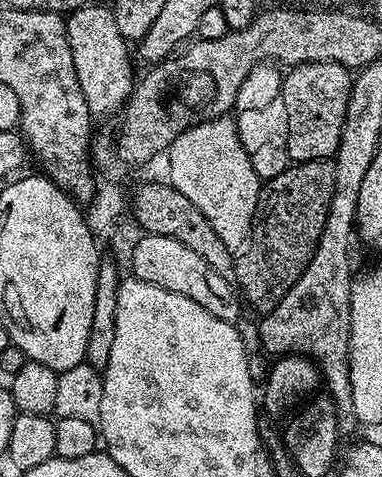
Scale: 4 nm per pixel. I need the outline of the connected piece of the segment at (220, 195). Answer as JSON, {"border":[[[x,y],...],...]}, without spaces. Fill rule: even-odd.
{"border":[[[212,116],[209,122],[197,121],[181,129],[166,151],[170,185],[178,188],[210,225],[222,244],[236,252],[247,243],[253,218],[262,195],[262,179],[256,174],[242,146],[235,121],[228,116]]]}

